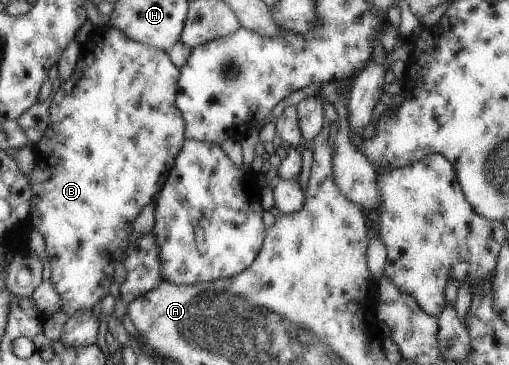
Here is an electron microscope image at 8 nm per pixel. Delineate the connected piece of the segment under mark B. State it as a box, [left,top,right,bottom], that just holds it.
[24,26,185,316]

